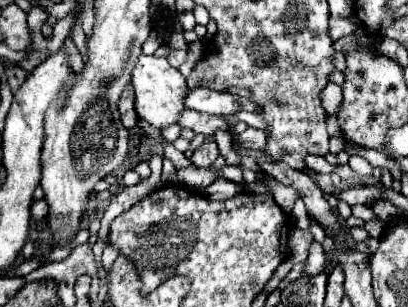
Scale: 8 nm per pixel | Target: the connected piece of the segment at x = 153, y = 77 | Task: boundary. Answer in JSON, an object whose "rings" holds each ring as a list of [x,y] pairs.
{"rings":[[[140,55],[134,71],[132,71],[132,81],[130,85],[134,87],[134,107],[140,119],[148,121],[156,129],[162,129],[166,125],[176,123],[178,113],[184,109],[182,105],[182,93],[186,93],[186,79],[180,75],[178,69],[174,69],[164,57],[156,55]]]}

